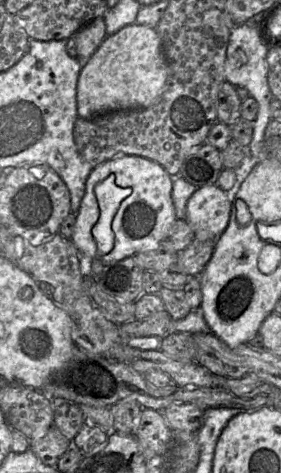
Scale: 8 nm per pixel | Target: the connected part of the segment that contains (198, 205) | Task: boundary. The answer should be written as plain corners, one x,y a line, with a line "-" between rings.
217,184
197,187
187,201
186,221
201,240
217,240
229,224
232,202

